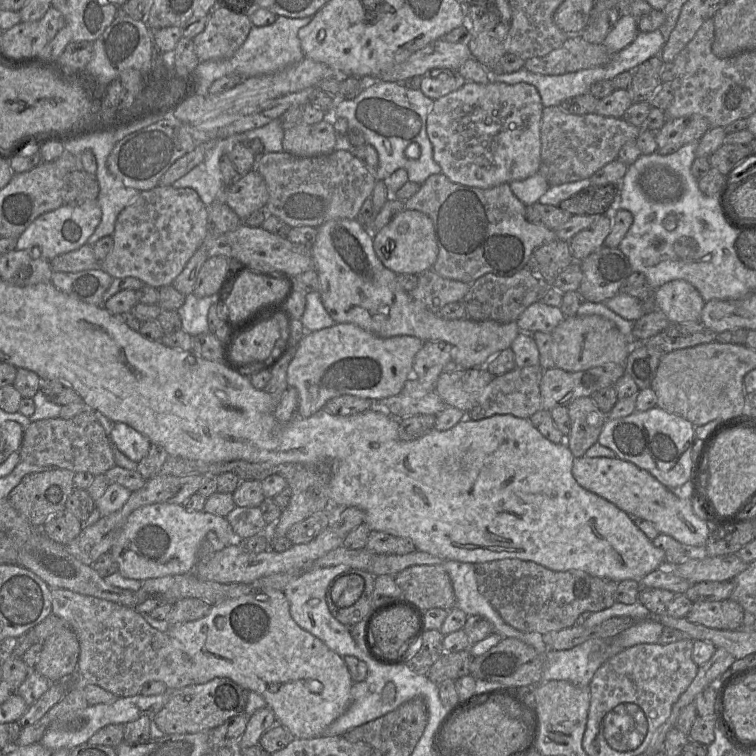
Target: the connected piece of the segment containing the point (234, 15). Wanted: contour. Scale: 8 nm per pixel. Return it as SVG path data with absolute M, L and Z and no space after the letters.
M217 5L204 30L193 38L195 53L201 61L230 58L245 42L253 24L245 10L234 12Z

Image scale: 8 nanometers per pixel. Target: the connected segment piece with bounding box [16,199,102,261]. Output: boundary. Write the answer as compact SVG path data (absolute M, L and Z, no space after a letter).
M96 199L82 206L73 207L63 204L56 210L36 218L17 238L16 250L27 250L32 258L51 261L55 257L79 249L87 243L101 221L102 211Z

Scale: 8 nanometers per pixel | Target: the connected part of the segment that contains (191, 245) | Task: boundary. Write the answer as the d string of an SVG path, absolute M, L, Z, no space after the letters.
M157 185L152 189L142 191L118 215L112 234L113 248L101 262L102 269L113 278L133 277L157 289L172 285L205 239L208 223L209 208L192 188Z

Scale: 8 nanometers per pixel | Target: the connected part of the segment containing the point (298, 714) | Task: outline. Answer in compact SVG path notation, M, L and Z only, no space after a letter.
M254 589L249 594L213 604L202 618L171 625L166 632L192 660L193 684L216 677L233 680L247 691L261 695L276 717L296 739L313 739L341 716L351 703L351 679L343 657L331 651L320 639L300 628L292 619L283 591Z

